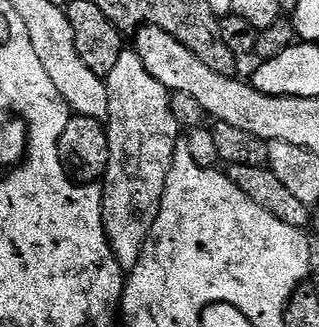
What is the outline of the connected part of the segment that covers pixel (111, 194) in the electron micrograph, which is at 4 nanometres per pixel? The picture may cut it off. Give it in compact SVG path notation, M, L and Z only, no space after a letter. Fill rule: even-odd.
M124 49L116 61L112 71L105 77L105 83L108 91L108 113L106 115L104 124L106 126L106 134L108 135L108 167L106 168L106 176L102 178L100 182L100 188L102 190L102 218L104 219L104 231L106 232L106 238L110 241L110 249L114 253L115 259L117 259L119 265L123 270L129 271L133 269L135 263L140 259L142 254L142 248L145 245L145 241L142 236L150 233L152 223L156 223L156 215L160 211L160 203L162 202L162 196L164 195L164 183L168 179L168 171L172 167L172 159L174 153L178 150L180 144L180 128L172 115L172 107L170 106L171 92L164 87L164 83L155 81L152 79L152 75L148 75L147 69L144 67L144 63L140 62L140 57L135 50Z

